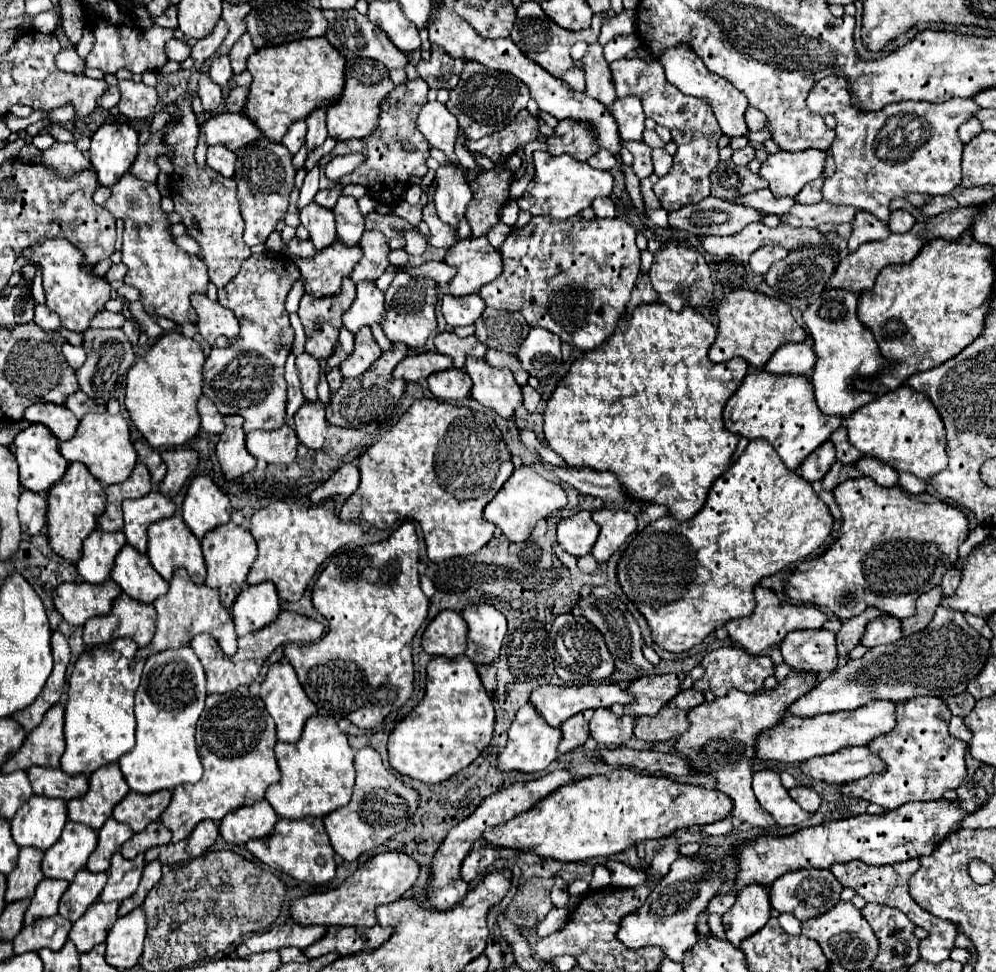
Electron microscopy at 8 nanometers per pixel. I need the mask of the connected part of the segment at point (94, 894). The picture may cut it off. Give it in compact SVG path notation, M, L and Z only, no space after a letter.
M80 869L60 899L58 913L70 921L82 917L82 913L98 899L106 885L106 873L90 873L88 869Z

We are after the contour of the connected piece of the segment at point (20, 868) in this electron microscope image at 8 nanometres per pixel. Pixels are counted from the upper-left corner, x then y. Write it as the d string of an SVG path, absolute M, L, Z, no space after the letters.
M22 847L20 849L20 859L12 873L8 875L8 889L6 889L6 903L28 899L34 895L36 885L42 881L42 863L44 851L38 851L34 847Z

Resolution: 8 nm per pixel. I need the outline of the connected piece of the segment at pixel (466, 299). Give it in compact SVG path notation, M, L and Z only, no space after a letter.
M444 295L442 297L442 315L448 325L458 327L458 325L472 325L478 315L484 311L484 303L480 295L464 295L464 297L454 297L454 295Z

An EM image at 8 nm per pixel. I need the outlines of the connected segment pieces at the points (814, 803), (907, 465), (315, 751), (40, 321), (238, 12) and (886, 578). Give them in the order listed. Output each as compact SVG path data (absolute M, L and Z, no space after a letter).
M794 787L794 789L790 789L790 797L794 801L798 801L804 811L810 811L810 813L818 811L818 807L822 803L822 797L814 789L808 789L808 787Z
M910 385L888 391L854 411L846 419L846 429L850 443L860 449L862 455L880 459L894 467L898 473L906 471L920 479L930 479L948 463L944 423L930 399L914 391Z
M312 715L302 731L302 737L296 743L276 743L276 759L280 767L280 781L270 785L266 789L266 799L270 799L270 805L274 811L284 817L284 819L302 819L302 817L324 817L330 811L336 811L338 807L344 807L350 803L352 797L352 787L354 787L354 753L348 745L346 733L338 729L338 723L334 717L326 715Z
M36 305L34 323L46 331L56 331L60 327L60 317L54 311L50 311L46 305Z
M230 3L222 5L222 19L226 19L226 23L230 23L230 35L226 35L226 39L222 41L222 47L216 51L216 55L230 51L232 43L240 39L240 35L246 31L246 15L250 13L250 5L242 5L242 7L230 7Z
M870 477L848 479L832 493L842 513L840 537L812 567L800 565L786 581L784 593L794 601L828 607L838 619L852 619L866 607L876 607L898 619L914 615L914 599L930 591L930 587L940 585L946 569L956 565L958 547L970 533L966 515L958 507L946 505L928 493L910 495L902 487L882 487Z

